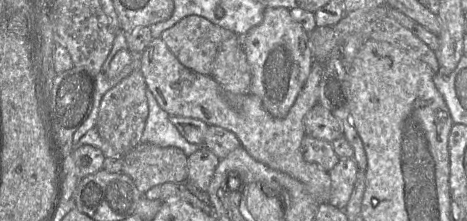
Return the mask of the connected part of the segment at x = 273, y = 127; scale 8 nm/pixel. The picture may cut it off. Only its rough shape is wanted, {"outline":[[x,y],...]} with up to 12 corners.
{"outline":[[160,38],[141,53],[170,116],[231,131],[254,159],[328,203],[329,173],[306,161],[305,116],[321,64],[287,116],[185,67]]}

